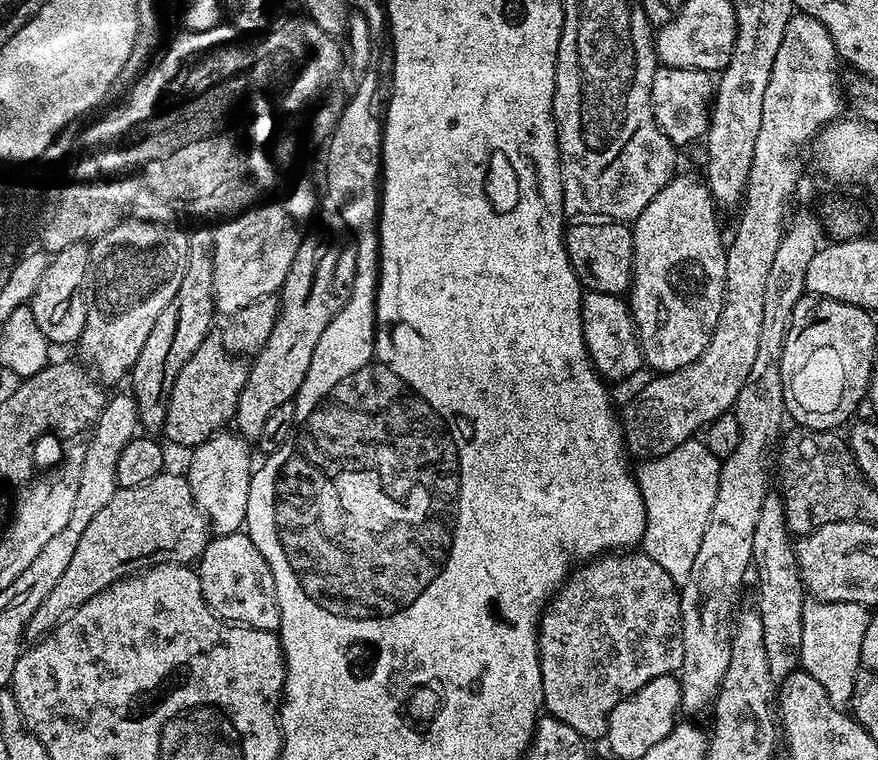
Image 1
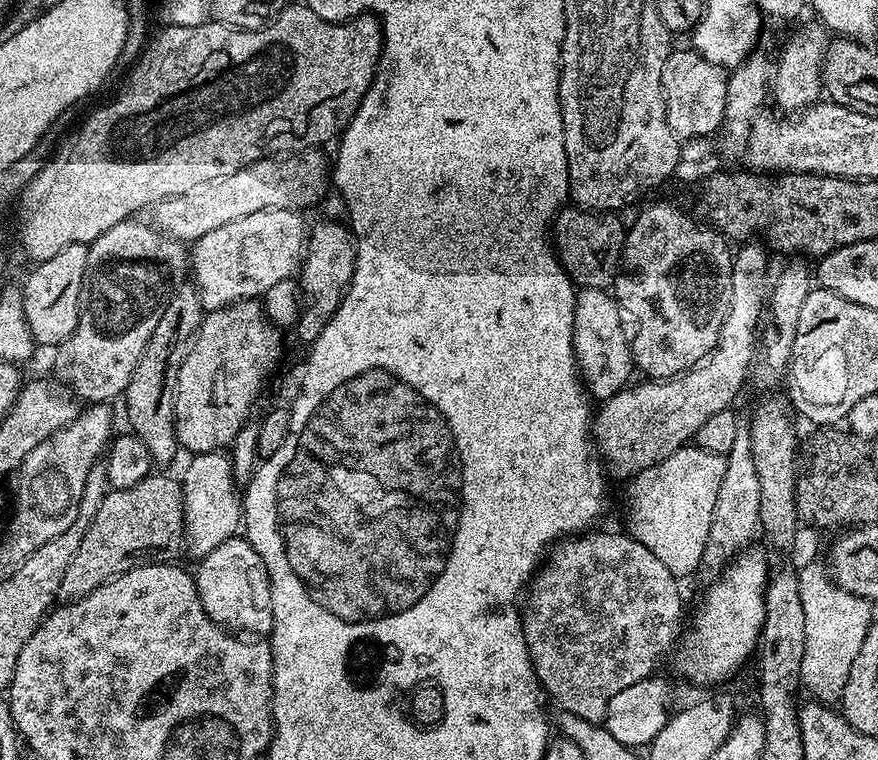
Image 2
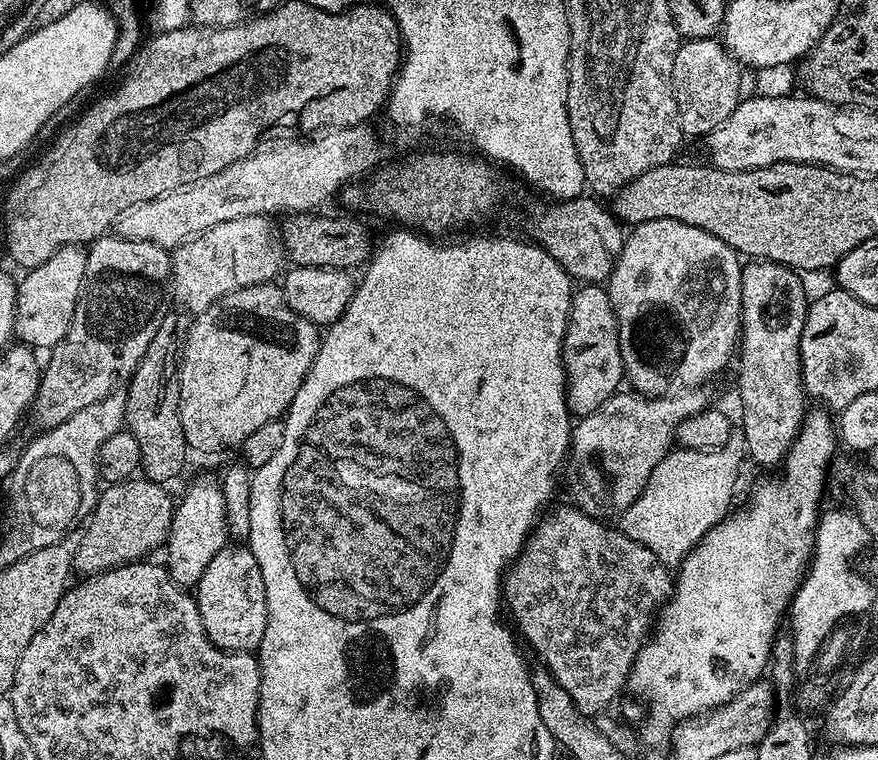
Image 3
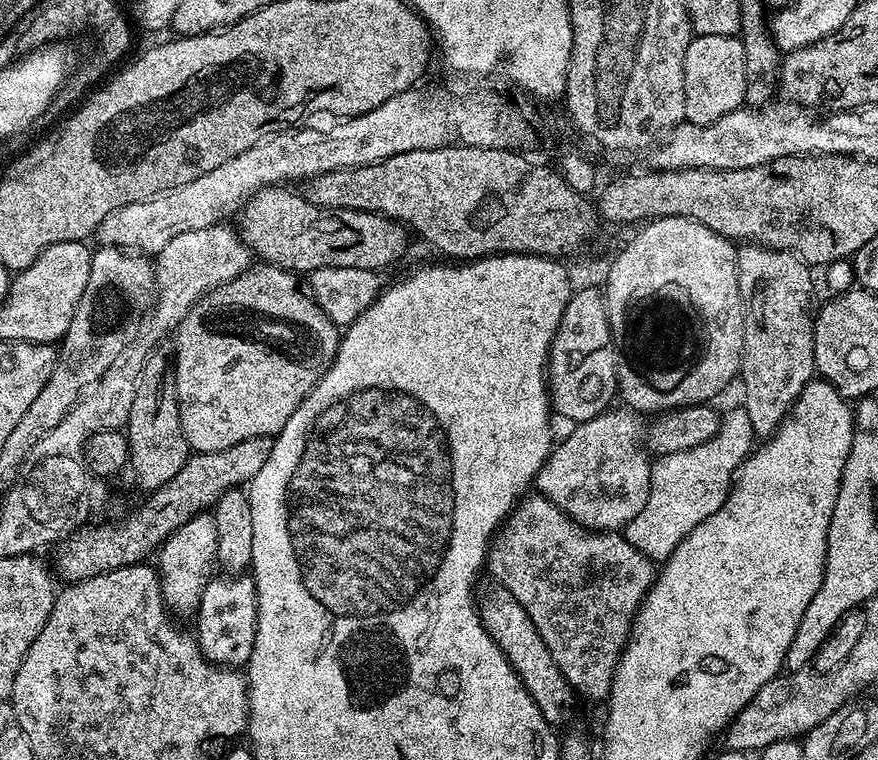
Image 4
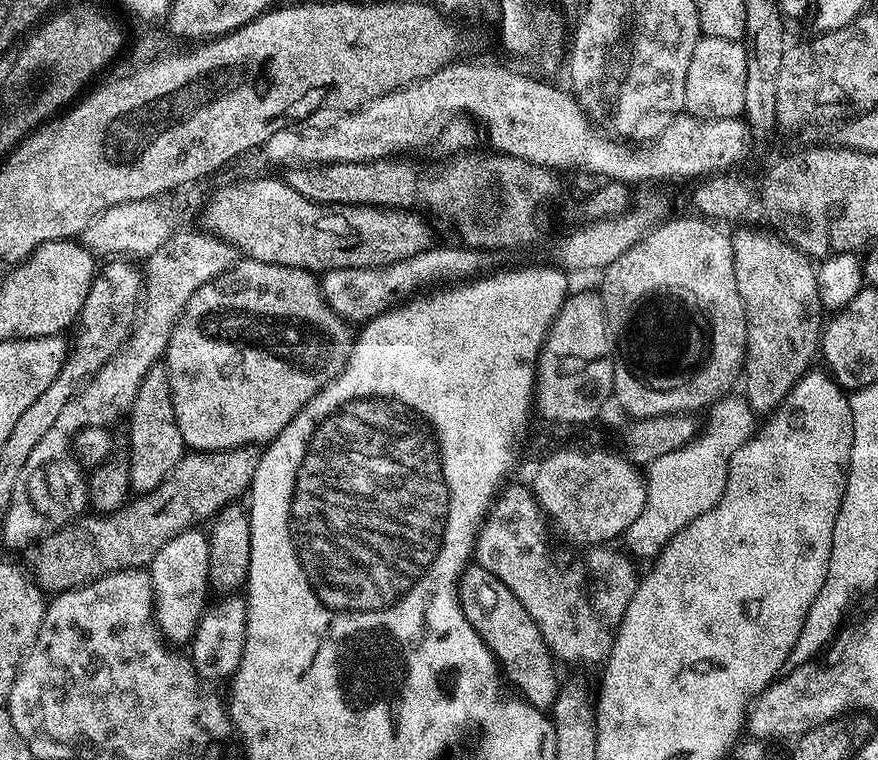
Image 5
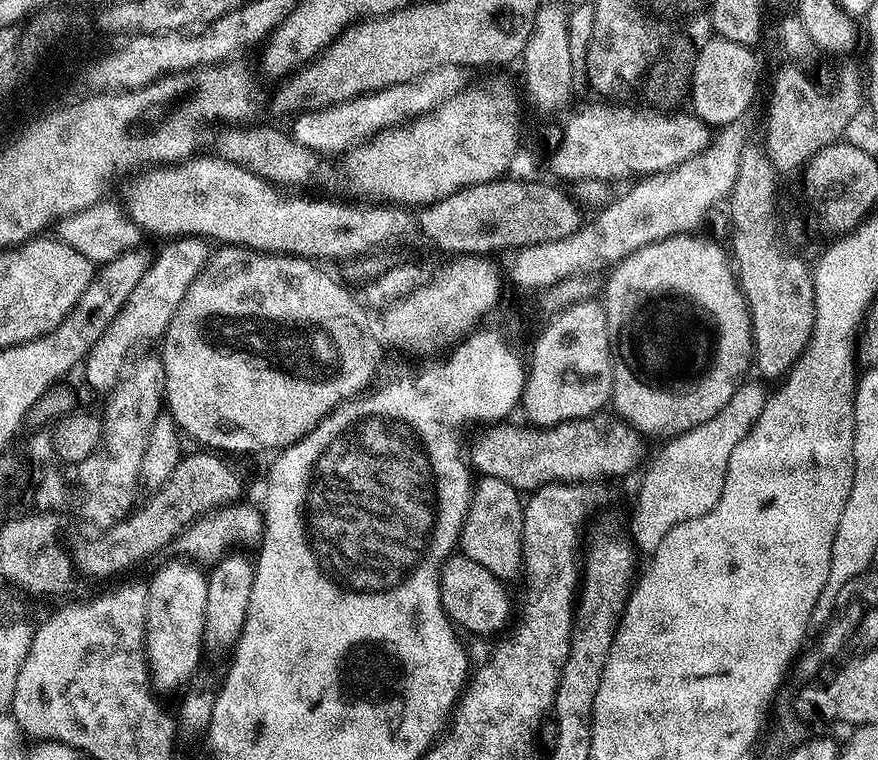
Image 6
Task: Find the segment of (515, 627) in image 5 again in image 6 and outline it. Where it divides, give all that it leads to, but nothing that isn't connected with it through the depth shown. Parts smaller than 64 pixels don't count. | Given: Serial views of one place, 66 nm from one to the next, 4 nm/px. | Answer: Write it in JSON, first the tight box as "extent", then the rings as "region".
{"extent":[440,554,512,636],"region":[[[463,554],[449,556],[447,564],[440,572],[440,601],[444,604],[444,612],[457,629],[465,628],[476,636],[492,636],[508,620],[512,612],[512,604],[508,601],[505,581],[499,580],[490,570],[480,568],[474,558],[466,558]]]}

